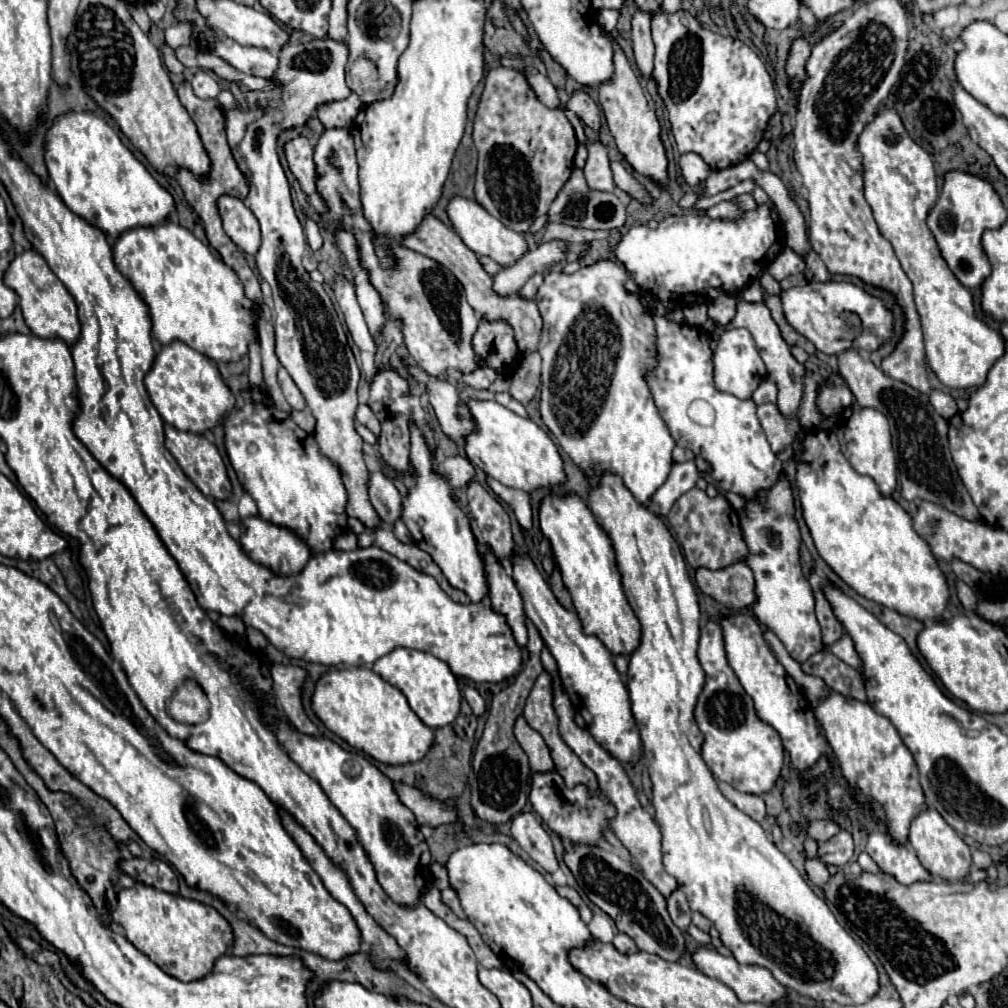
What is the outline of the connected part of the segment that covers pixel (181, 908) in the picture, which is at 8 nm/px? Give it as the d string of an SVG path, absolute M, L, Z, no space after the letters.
M150 886L124 888L114 900L114 920L126 930L126 938L144 952L166 974L192 982L208 976L214 962L232 948L234 934L230 922L212 906L186 900L178 894L166 894Z

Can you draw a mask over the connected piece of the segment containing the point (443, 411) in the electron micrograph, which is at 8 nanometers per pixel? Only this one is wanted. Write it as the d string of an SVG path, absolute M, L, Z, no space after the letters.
M406 366L406 370L426 386L428 390L428 398L430 404L436 412L436 418L440 422L442 432L452 440L452 442L464 442L476 428L476 422L468 410L468 406L464 404L464 400L460 398L460 392L434 376L428 376L426 372L422 372L422 368L418 366Z

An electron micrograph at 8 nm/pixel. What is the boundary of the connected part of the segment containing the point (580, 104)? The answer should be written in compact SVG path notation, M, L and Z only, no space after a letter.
M574 92L572 98L568 100L568 108L594 132L600 130L600 110L594 100L586 92Z

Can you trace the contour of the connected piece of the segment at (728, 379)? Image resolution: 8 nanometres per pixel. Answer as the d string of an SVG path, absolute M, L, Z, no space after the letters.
M734 328L720 336L720 342L714 350L714 384L720 392L734 394L738 398L750 398L758 384L764 380L766 370L760 358L760 352L754 344L754 338L746 328Z

